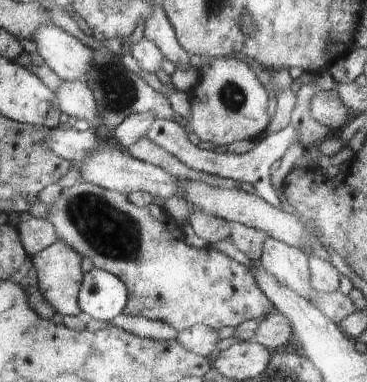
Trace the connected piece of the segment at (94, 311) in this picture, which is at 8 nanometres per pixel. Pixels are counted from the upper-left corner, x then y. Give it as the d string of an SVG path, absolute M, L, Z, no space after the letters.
M95 267L83 273L77 302L80 311L88 313L90 317L100 321L112 321L123 313L128 296L127 287L121 279Z

